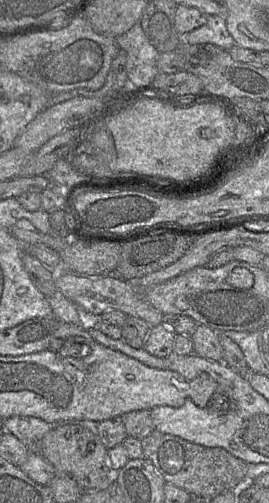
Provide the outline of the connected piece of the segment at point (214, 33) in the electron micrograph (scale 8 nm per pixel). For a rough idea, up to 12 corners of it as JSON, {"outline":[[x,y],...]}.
{"outline":[[226,19],[207,22],[184,35],[190,44],[210,43],[229,50],[236,45]]}

